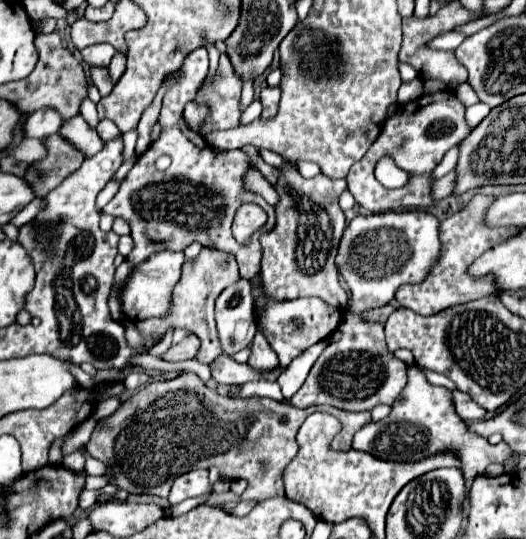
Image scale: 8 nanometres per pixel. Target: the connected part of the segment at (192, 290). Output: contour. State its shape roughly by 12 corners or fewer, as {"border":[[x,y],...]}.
{"border":[[201,251],[173,291],[171,315],[139,321],[143,337],[171,328],[201,339],[195,359],[221,355],[215,299],[241,279],[233,255]]}

